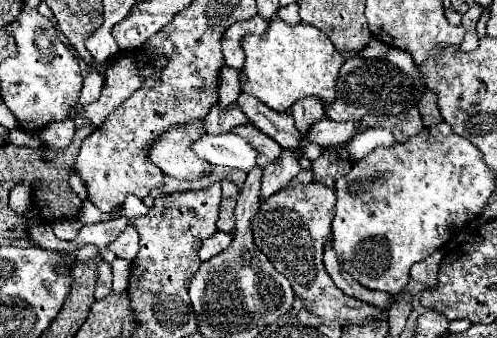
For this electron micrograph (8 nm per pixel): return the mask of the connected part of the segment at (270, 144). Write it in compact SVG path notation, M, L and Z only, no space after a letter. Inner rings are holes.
M238 125L238 129L234 129L234 133L244 137L246 141L250 141L250 145L254 145L254 149L258 149L258 161L256 163L262 167L266 167L270 161L274 161L282 151L282 147L274 139L264 135L254 125Z

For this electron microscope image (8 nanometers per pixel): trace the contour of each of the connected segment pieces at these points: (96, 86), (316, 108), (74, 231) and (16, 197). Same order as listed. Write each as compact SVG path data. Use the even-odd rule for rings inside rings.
M90 71L90 73L86 75L86 79L84 79L84 87L82 87L80 101L78 101L74 107L78 107L78 105L86 105L86 103L92 103L92 101L96 101L96 99L100 97L102 83L104 83L102 75L100 75L98 71Z
M304 97L302 101L296 101L294 109L290 109L290 111L292 111L292 117L296 121L296 129L300 133L306 133L306 129L314 121L322 119L324 105L322 105L322 101L318 101L318 97Z
M64 219L64 221L54 223L54 235L56 235L58 239L74 241L74 239L76 239L76 235L78 235L78 231L80 231L82 227L84 227L84 223L82 223L80 219L72 219L72 221Z
M20 185L18 189L14 189L10 193L10 203L8 207L16 213L16 215L26 215L30 211L30 203L32 203L32 197L30 197L30 191L28 187Z

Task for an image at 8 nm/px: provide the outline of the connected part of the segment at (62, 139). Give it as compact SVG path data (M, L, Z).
M56 121L46 125L44 129L38 131L38 137L42 139L42 143L46 143L52 149L66 149L66 145L70 145L70 141L74 139L74 121Z

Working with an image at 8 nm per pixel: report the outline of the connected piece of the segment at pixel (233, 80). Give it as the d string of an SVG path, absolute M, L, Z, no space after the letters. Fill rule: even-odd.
M224 65L220 69L218 75L218 105L226 107L230 103L236 103L240 95L240 79L238 79L238 71Z

